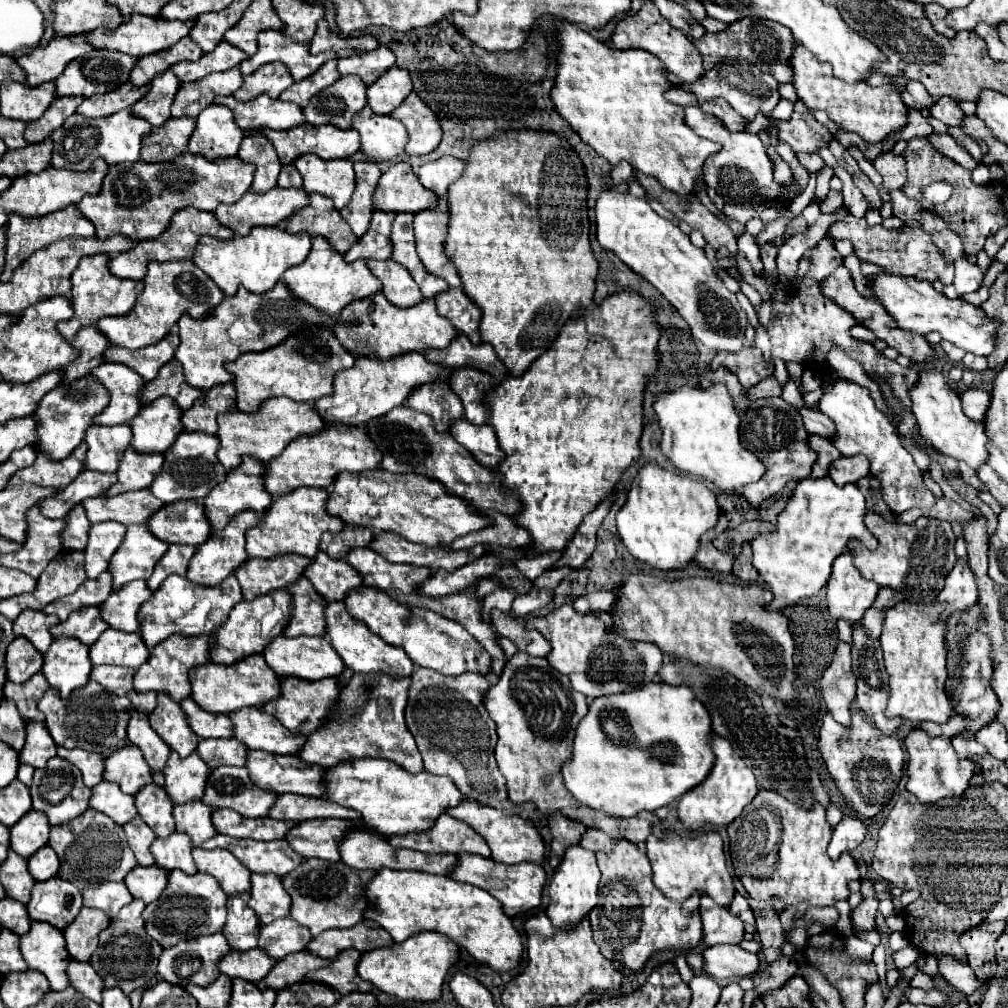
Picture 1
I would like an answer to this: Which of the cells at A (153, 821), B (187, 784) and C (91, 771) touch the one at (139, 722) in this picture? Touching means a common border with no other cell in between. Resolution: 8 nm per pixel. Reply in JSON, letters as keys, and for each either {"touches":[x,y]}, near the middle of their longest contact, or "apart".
{"A":{"touches":[158,784]},"B":{"touches":[164,768]},"C":"apart"}

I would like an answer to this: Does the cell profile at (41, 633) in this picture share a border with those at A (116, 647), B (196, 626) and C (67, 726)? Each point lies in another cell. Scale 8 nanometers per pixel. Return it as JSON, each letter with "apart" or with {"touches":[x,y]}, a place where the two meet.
{"A":"apart","B":"apart","C":"apart"}

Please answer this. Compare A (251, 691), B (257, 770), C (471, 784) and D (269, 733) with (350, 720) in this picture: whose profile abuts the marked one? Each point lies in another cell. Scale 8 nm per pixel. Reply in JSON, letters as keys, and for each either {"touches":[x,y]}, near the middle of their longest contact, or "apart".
{"A":"apart","B":{"touches":[310,763]},"C":{"touches":[412,734]},"D":{"touches":[302,743]}}

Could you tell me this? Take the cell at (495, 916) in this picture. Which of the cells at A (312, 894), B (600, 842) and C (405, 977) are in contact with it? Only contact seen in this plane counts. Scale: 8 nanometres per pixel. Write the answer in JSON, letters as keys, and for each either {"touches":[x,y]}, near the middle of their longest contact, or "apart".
{"A":{"touches":[364,895]},"B":"apart","C":{"touches":[430,930]}}

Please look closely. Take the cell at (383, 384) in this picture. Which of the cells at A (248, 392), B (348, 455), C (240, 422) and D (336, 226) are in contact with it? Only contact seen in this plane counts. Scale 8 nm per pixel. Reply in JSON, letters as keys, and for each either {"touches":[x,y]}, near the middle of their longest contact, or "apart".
{"A":{"touches":[333,379]},"B":{"touches":[344,424]},"C":{"touches":[318,414]},"D":"apart"}

